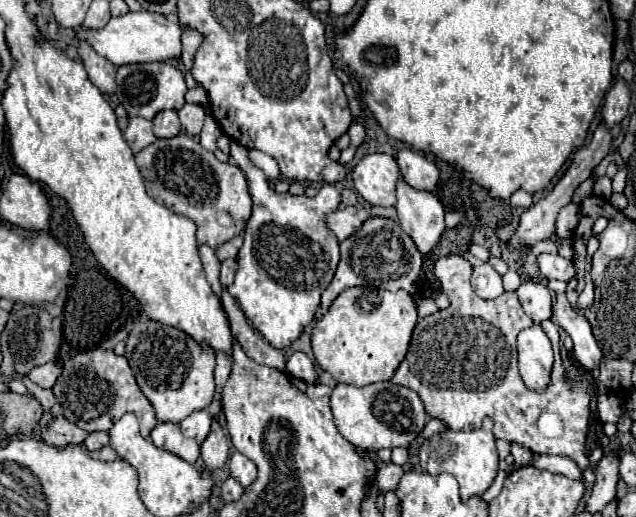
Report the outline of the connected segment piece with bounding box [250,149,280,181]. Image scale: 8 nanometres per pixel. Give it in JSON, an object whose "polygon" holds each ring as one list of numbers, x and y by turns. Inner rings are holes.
{"polygon":[[252,149,252,151,250,151,250,161,252,161,256,167,260,167,270,181,276,181,276,179,280,177,278,165,276,165,276,161,274,161,272,157,268,157,268,155,264,155,264,153]]}

